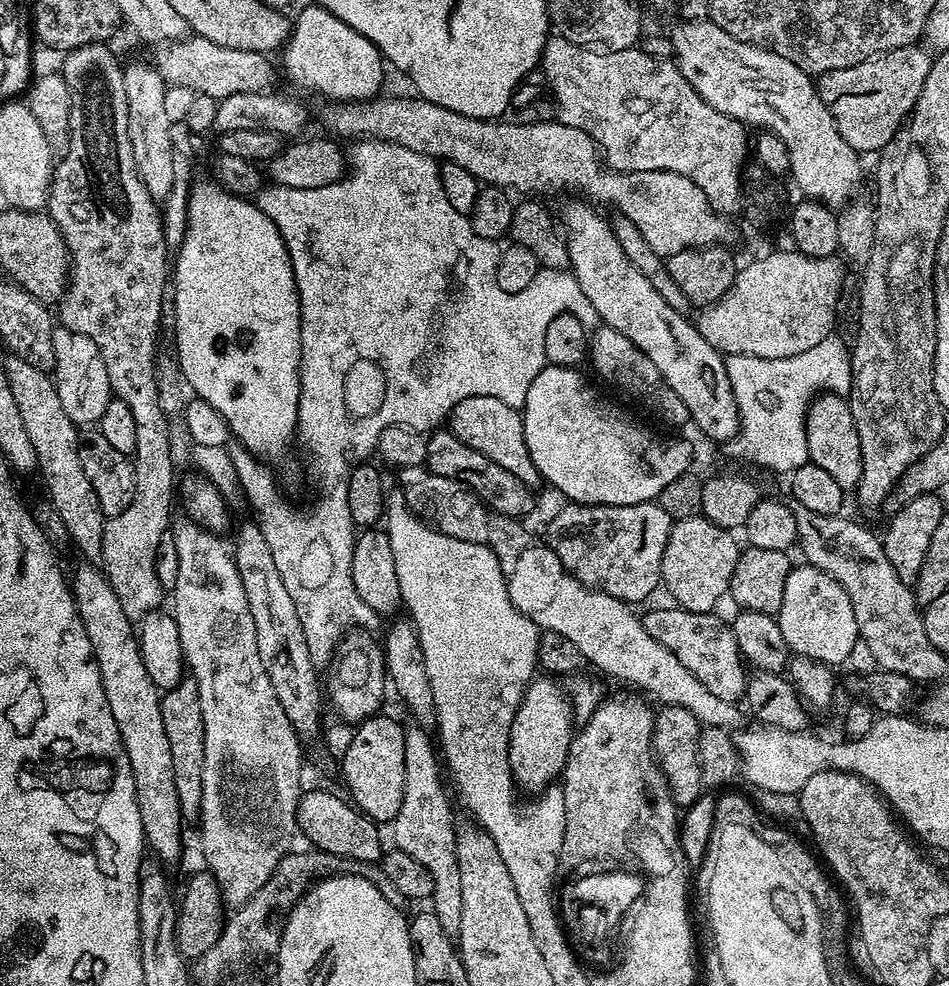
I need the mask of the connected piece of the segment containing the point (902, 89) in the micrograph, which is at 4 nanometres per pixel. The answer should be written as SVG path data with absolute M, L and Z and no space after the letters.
M908 45L871 56L842 70L819 73L816 92L838 126L838 134L858 154L879 153L894 138L917 102L922 85L932 69L933 57L921 45Z

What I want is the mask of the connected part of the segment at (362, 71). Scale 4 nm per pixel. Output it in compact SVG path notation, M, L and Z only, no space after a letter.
M319 4L308 6L295 16L293 28L281 55L285 72L296 85L328 96L334 102L373 99L381 91L384 59L380 55L380 49Z

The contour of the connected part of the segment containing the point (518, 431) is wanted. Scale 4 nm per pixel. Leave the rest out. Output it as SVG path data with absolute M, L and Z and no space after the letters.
M489 396L462 398L462 402L458 402L458 406L454 406L454 410L449 414L446 428L447 431L454 434L454 438L458 438L458 442L464 442L466 446L478 450L478 454L486 454L486 458L490 458L490 462L498 462L498 466L502 466L502 470L510 470L510 474L514 474L514 478L521 480L527 488L535 489L541 483L540 471L534 466L524 445L523 415L517 409L506 406L506 402Z

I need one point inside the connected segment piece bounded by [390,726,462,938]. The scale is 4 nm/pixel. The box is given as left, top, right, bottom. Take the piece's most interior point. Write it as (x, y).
(423, 828)

